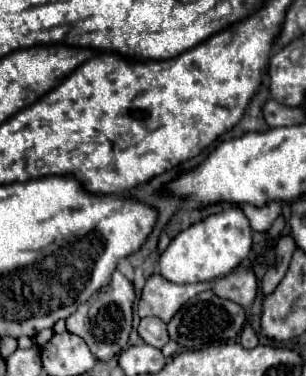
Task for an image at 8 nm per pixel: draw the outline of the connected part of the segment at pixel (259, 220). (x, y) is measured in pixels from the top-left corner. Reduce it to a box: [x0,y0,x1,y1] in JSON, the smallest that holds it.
[241,203,281,231]

